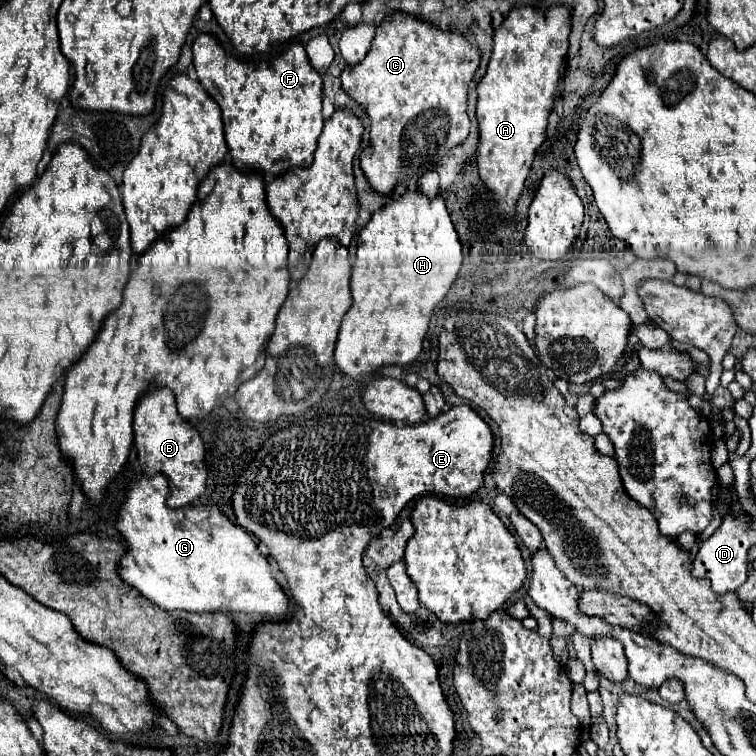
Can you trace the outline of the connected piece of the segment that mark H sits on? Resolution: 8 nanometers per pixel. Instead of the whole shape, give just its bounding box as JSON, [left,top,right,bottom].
[335,192,463,382]

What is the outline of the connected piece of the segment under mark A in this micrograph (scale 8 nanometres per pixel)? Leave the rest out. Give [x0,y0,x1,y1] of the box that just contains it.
[477,6,569,216]

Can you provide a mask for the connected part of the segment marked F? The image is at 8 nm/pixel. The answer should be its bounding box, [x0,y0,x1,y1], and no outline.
[193,34,323,178]

